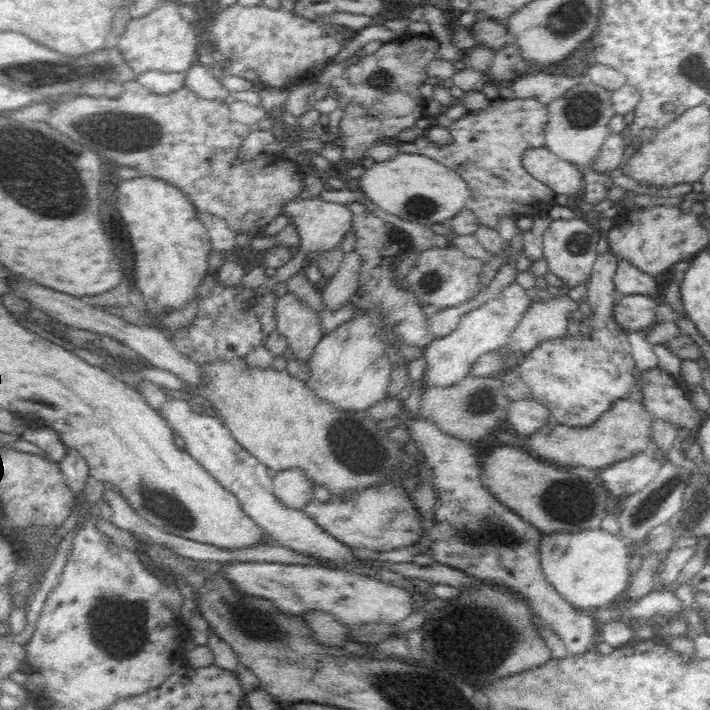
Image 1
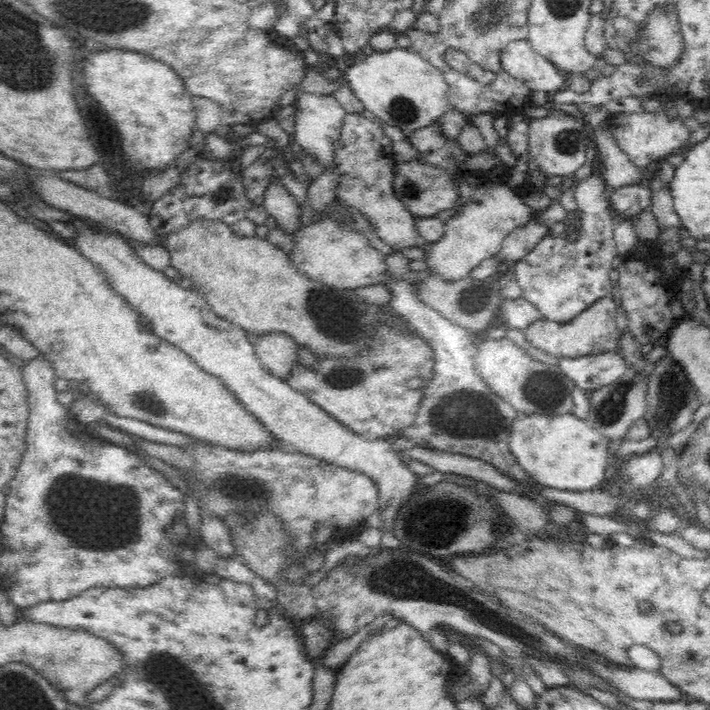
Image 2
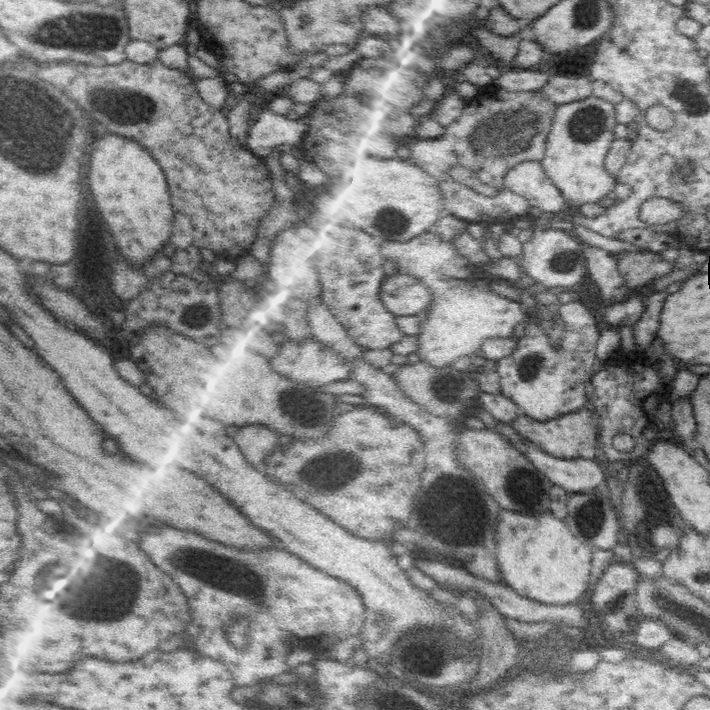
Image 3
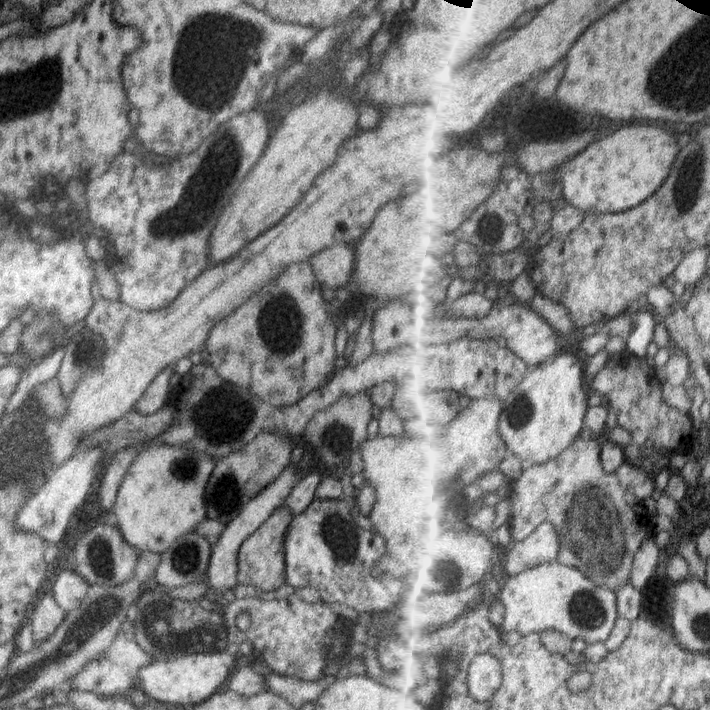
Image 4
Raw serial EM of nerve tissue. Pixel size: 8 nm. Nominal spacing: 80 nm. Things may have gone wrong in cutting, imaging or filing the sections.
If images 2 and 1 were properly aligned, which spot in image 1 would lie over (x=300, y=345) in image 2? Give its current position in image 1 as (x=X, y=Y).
(x=313, y=472)

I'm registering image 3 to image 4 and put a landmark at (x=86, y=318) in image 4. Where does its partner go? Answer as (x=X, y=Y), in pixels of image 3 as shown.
(x=384, y=670)

